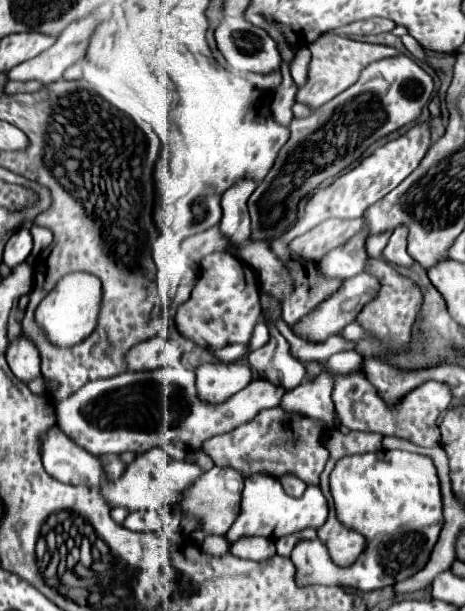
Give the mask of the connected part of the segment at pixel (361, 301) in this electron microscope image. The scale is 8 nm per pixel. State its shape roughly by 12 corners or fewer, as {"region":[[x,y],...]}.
{"region":[[368,272],[348,278],[294,328],[324,342],[356,322],[382,288]]}

